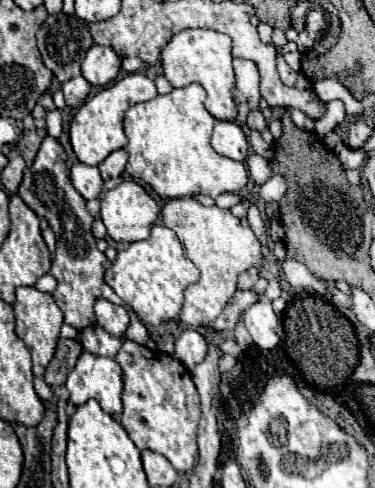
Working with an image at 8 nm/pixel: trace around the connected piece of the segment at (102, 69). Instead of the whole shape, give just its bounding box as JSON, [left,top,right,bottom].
[82,45,120,85]

